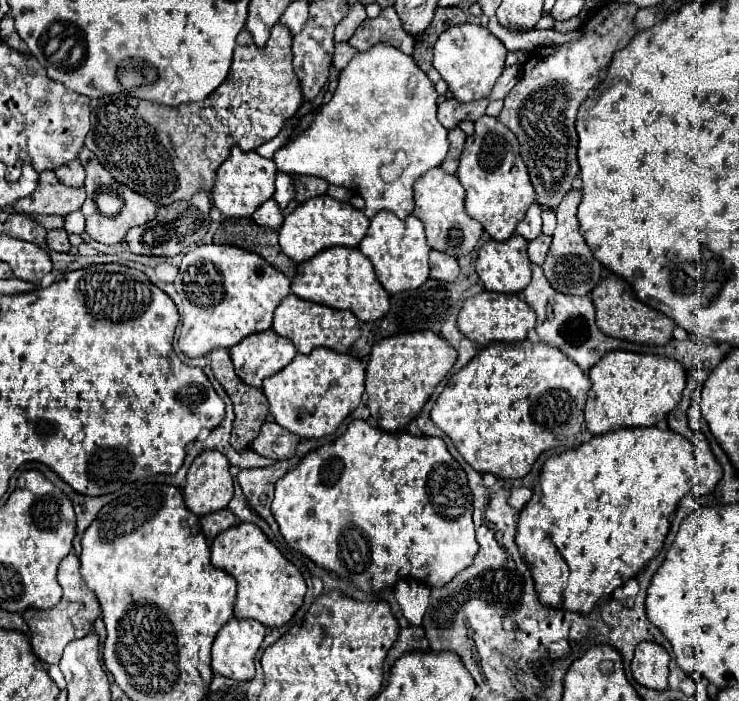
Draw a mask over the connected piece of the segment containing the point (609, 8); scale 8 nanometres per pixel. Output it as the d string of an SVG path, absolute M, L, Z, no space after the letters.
M609 1L595 9L585 21L583 37L535 49L521 67L521 79L505 97L505 107L499 121L507 125L521 145L521 157L529 169L531 183L541 207L555 209L565 193L571 189L573 179L579 175L577 165L577 111L589 93L599 85L603 71L609 67L617 49L623 49L633 35L633 17L637 5Z

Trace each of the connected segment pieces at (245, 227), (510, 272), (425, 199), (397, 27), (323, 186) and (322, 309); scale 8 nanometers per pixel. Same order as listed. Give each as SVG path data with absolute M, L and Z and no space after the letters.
M251 217L225 219L215 231L213 243L219 243L219 245L227 243L227 245L235 245L235 247L253 251L261 255L267 263L271 263L275 269L285 273L289 279L297 271L295 261L291 261L291 257L287 257L281 251L279 241L277 241L277 231L257 225Z
M519 235L509 237L509 241L489 239L479 249L475 267L487 291L519 293L531 281L527 241Z
M435 167L435 169L429 169L425 175L421 175L415 181L413 191L415 191L415 211L413 211L413 215L423 221L431 249L449 253L453 257L467 255L477 245L477 241L483 233L483 227L481 227L479 221L475 221L467 215L465 205L463 205L465 189L461 187L459 179L455 175L443 173L441 167Z
M385 7L379 17L365 19L357 31L353 33L353 39L349 41L357 51L367 51L371 45L385 41L397 47L401 53L413 51L413 37L403 31L401 21L397 17L397 11L393 7Z
M299 175L295 181L295 191L297 191L297 201L303 203L311 197L325 195L329 189L329 183L321 177L311 177L311 175Z
M293 293L285 297L281 305L275 309L273 331L283 337L289 337L299 353L311 353L315 347L329 347L337 353L347 353L351 345L361 337L359 319L351 311L337 311L325 305L317 305L317 303L299 299Z

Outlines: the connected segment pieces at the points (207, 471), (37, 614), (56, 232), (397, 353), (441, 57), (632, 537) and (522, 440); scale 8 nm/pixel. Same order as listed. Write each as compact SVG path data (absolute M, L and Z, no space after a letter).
M215 449L203 451L195 457L183 489L185 505L195 515L207 515L227 507L233 497L233 477L229 469L231 465L227 457Z
M69 553L65 557L65 561L59 565L59 575L57 575L59 585L63 587L63 597L61 597L59 605L53 609L45 609L45 611L27 609L23 613L23 619L29 625L29 639L31 639L33 653L47 665L55 665L61 659L65 645L69 645L75 639L85 637L89 633L89 629L93 627L95 619L101 615L99 601L97 601L95 593L85 585L83 577L79 573L79 567L81 567L79 559L73 553Z
M53 229L53 231L47 231L47 247L53 249L53 251L67 253L67 251L71 249L69 239L67 239L67 231L65 231L65 229Z
M433 331L399 333L375 343L371 349L365 381L367 407L371 409L371 417L383 431L403 431L407 423L419 415L439 381L455 365L455 359L457 351Z
M463 23L445 29L439 35L433 47L433 55L435 55L433 67L445 79L453 97L461 103L467 103L467 101L483 99L487 97L487 93L491 93L491 87L495 85L499 73L505 69L507 49L489 29L473 23Z
M659 427L615 429L615 431L605 433L605 435L595 435L591 441L579 445L577 449L569 449L569 451L563 451L559 455L551 455L543 465L543 471L541 471L539 483L533 489L531 501L519 513L519 525L517 525L517 535L515 535L521 557L531 569L531 575L535 581L535 591L539 593L539 599L545 605L555 605L555 607L565 607L565 609L589 613L603 595L613 593L613 589L621 587L629 577L635 577L645 567L645 563L649 559L657 557L657 553L663 549L663 543L665 543L665 537L669 531L669 515L675 511L677 503L695 487L697 471L699 471L699 467L697 467L697 461L693 455L693 443L679 433L673 433L671 429L663 431Z
M491 343L443 387L431 409L431 421L451 437L457 451L475 471L493 473L499 479L519 479L531 471L543 451L571 445L585 423L583 409L589 389L591 381L579 365L547 343L533 343L531 347L523 347L521 343Z

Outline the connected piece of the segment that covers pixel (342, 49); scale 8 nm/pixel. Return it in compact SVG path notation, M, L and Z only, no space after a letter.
M335 43L333 65L335 65L337 69L343 69L343 67L351 61L351 57L353 57L355 53L357 53L357 51L355 51L355 49L351 49L351 45L347 45L347 43Z

